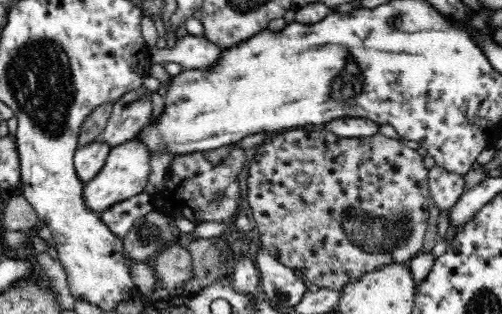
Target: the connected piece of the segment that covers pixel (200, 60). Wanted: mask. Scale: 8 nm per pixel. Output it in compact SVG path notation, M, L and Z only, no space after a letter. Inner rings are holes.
M183 32L179 34L173 48L153 47L150 49L154 64L176 62L183 69L211 69L219 59L222 48L210 42L205 35L196 36Z

